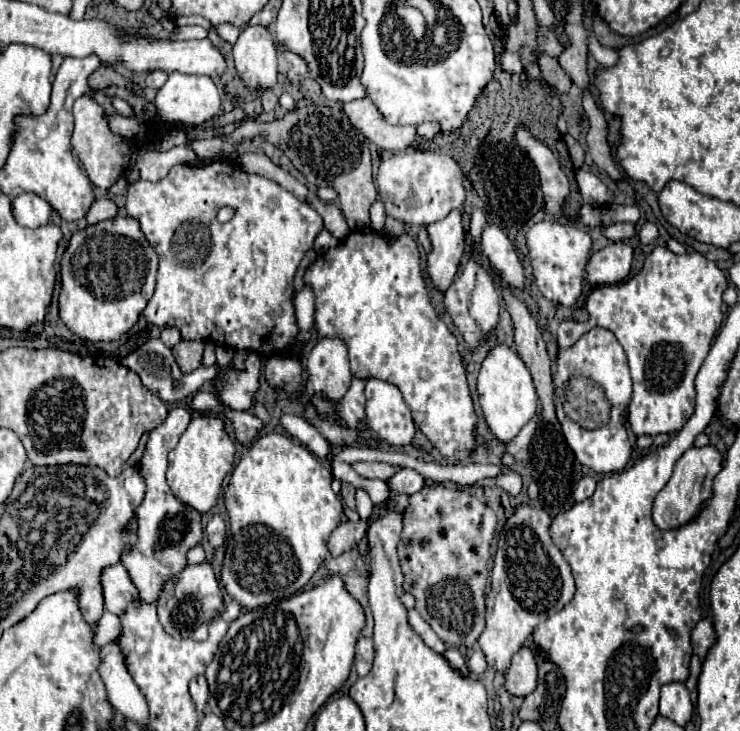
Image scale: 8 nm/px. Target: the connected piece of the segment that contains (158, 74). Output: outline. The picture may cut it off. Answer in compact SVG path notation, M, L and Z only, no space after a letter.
M154 70L154 72L148 72L148 78L146 78L146 86L148 88L160 88L164 82L166 82L166 78L168 78L168 74L166 72L162 72L162 70Z

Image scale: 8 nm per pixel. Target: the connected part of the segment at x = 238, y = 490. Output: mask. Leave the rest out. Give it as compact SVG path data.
M270 432L254 440L248 452L242 456L226 490L230 534L226 540L226 558L222 568L222 586L234 600L242 604L242 608L254 610L268 606L274 600L286 600L302 590L302 586L320 568L328 554L328 536L340 524L344 512L342 502L330 484L330 468L326 468L302 444L278 432Z

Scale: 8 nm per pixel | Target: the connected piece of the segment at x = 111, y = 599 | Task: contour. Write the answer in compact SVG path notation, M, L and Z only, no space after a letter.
M122 564L110 566L102 572L102 588L104 588L104 606L108 612L120 616L130 602L138 600L138 588L132 584L128 570Z

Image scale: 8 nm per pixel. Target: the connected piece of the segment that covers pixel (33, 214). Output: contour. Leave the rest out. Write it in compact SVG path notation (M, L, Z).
M24 192L14 198L12 206L14 206L14 216L22 226L38 228L52 222L52 206L36 194Z

